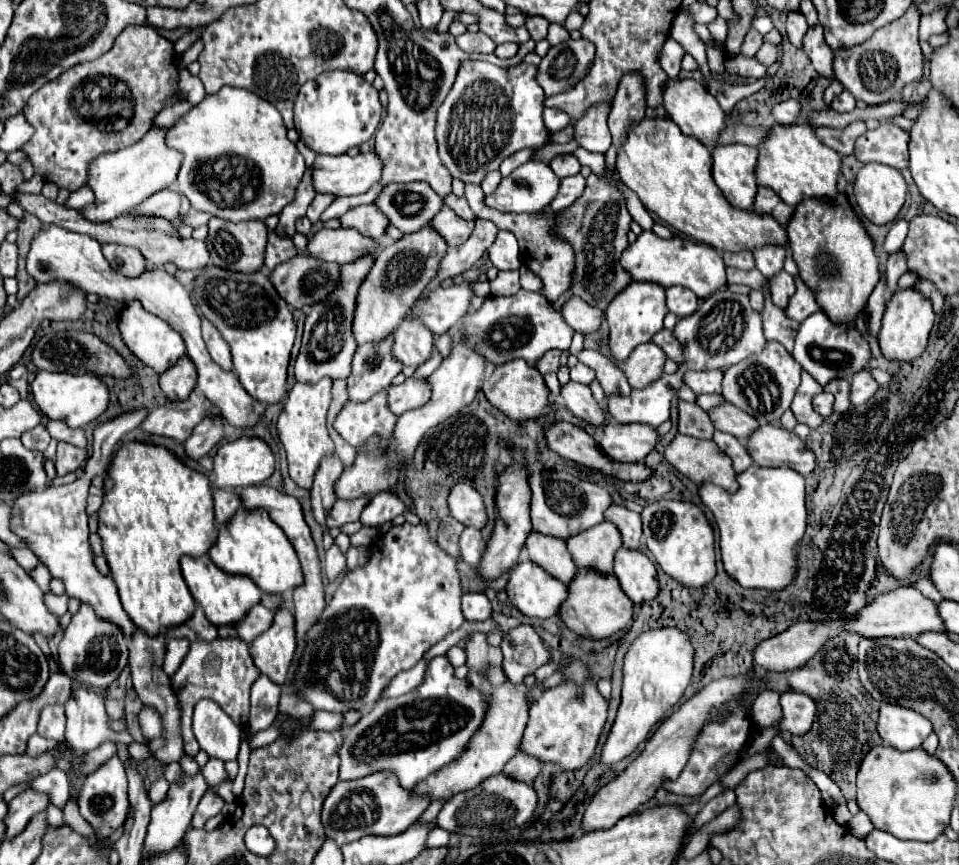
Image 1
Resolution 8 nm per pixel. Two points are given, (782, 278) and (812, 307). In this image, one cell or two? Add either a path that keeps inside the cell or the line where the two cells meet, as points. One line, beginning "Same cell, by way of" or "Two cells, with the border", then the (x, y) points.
Two cells, with the border (785, 310), (787, 308), (787, 305), (789, 304), (789, 301), (791, 300), (791, 297), (793, 297), (796, 291), (794, 278)

